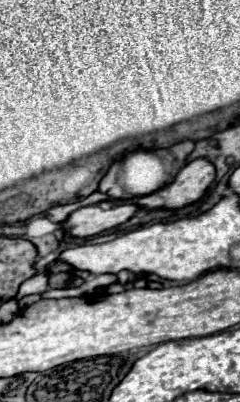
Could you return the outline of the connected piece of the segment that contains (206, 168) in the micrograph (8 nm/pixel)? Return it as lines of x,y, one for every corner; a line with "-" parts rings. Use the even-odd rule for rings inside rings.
196,159
186,167
182,167
172,183
164,185
162,189
150,195
134,197
132,203
150,211
152,209
176,211
200,201
212,183
214,183
214,165
206,159

